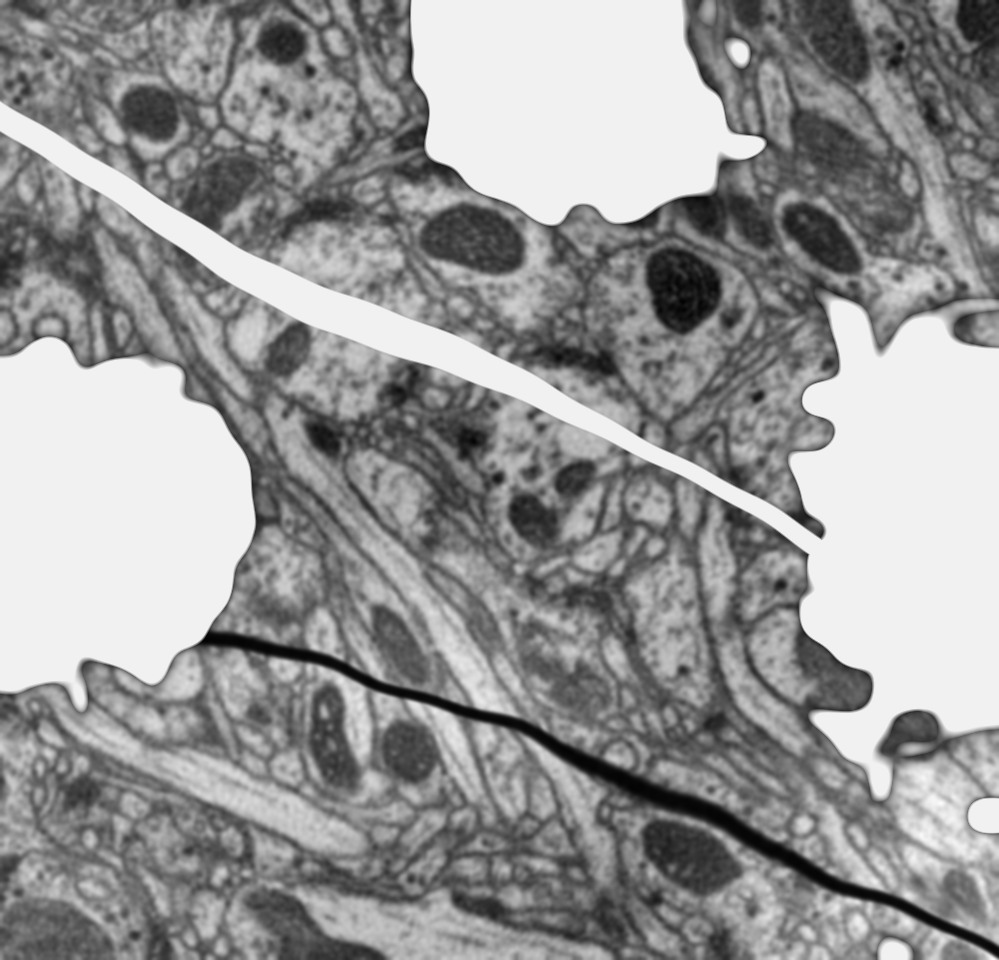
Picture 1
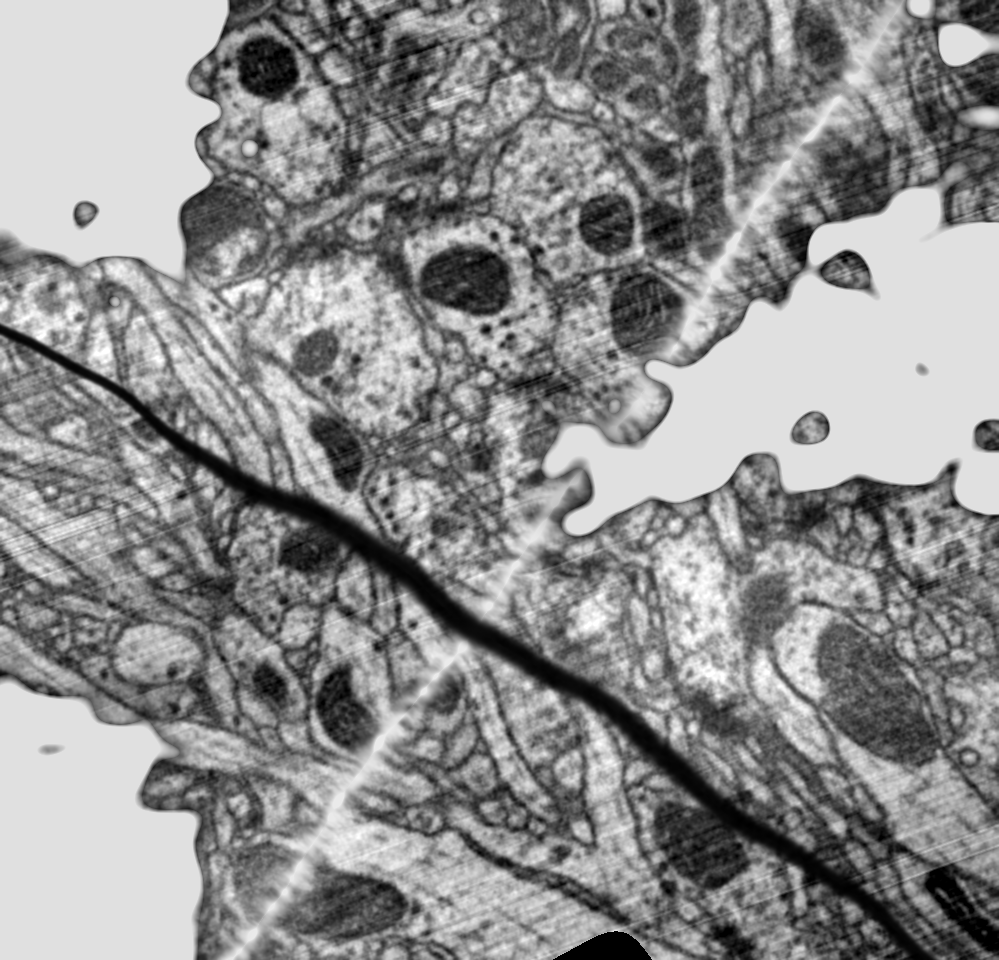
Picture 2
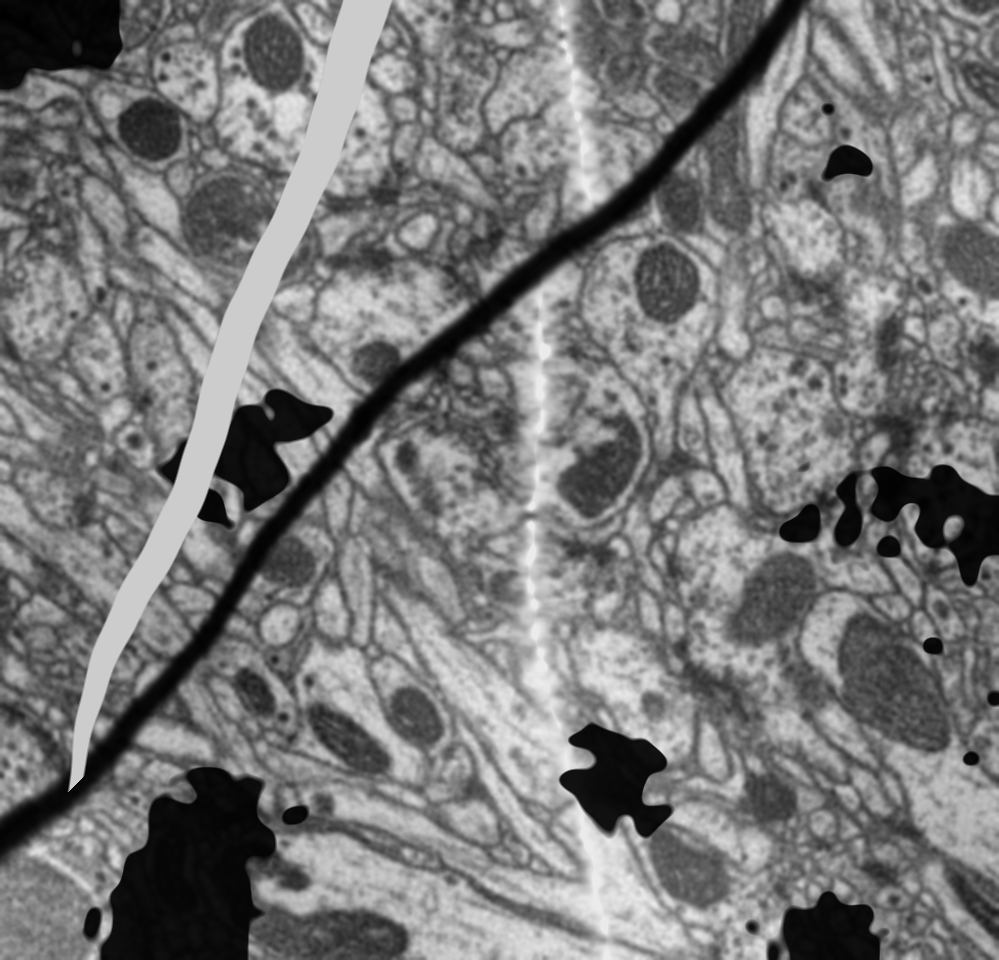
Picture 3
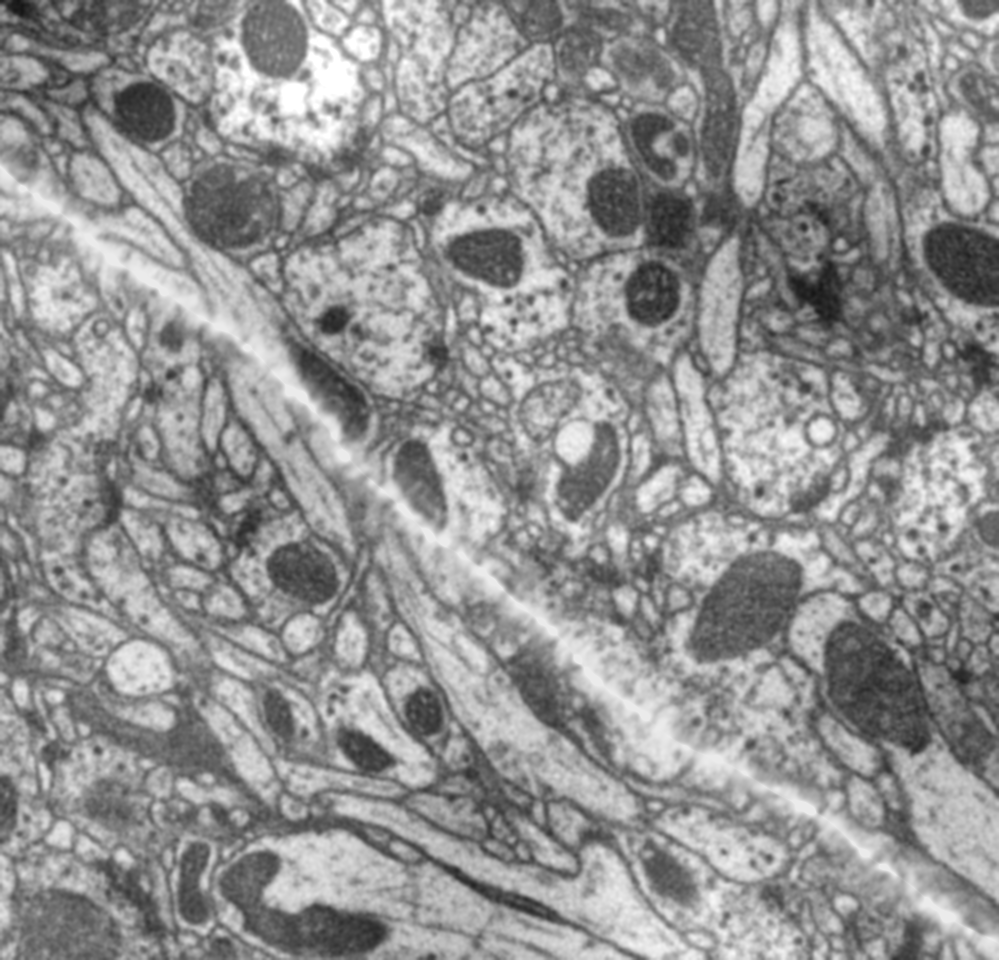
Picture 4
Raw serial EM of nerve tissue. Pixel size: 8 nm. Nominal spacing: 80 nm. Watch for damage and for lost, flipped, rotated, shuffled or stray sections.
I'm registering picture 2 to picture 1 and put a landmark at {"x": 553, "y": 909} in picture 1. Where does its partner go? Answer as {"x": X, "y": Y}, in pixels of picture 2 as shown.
{"x": 567, "y": 875}

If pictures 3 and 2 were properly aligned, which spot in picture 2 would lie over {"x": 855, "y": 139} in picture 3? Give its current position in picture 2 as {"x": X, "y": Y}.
{"x": 858, "y": 149}

